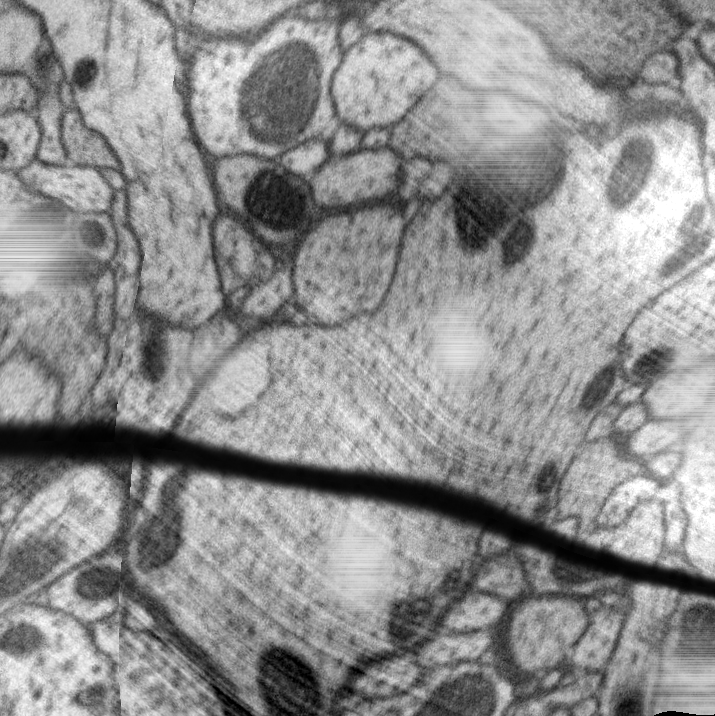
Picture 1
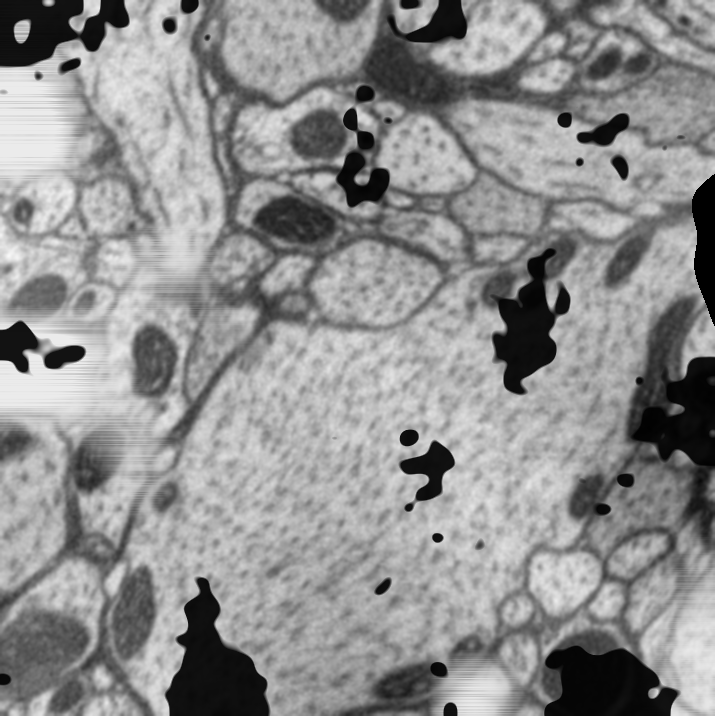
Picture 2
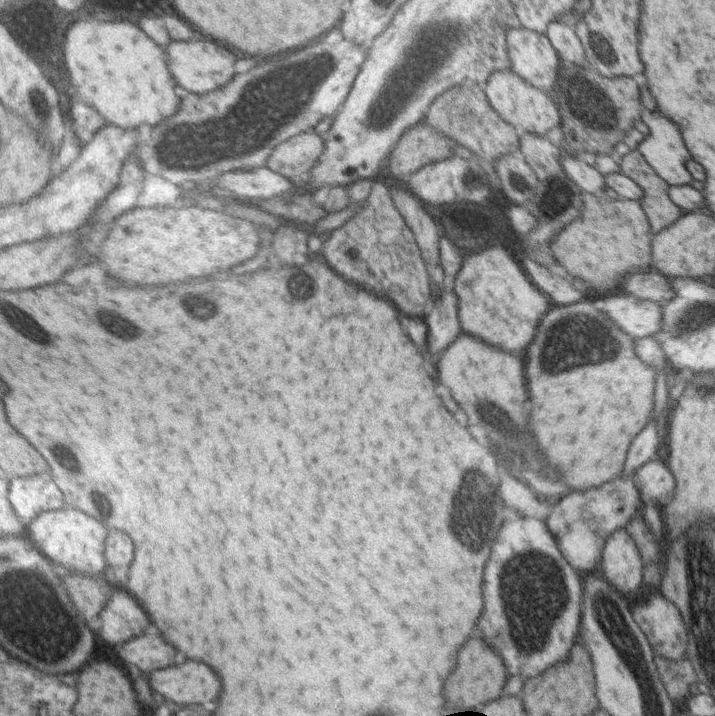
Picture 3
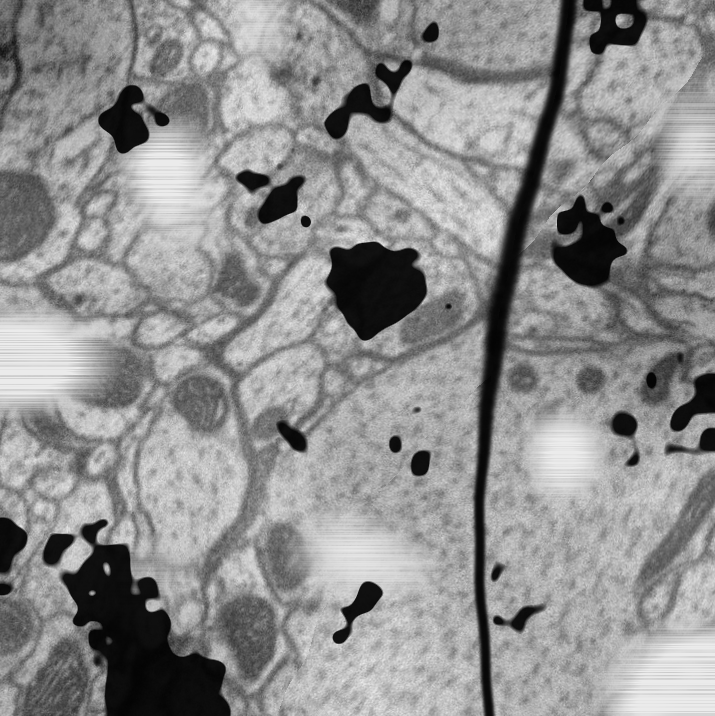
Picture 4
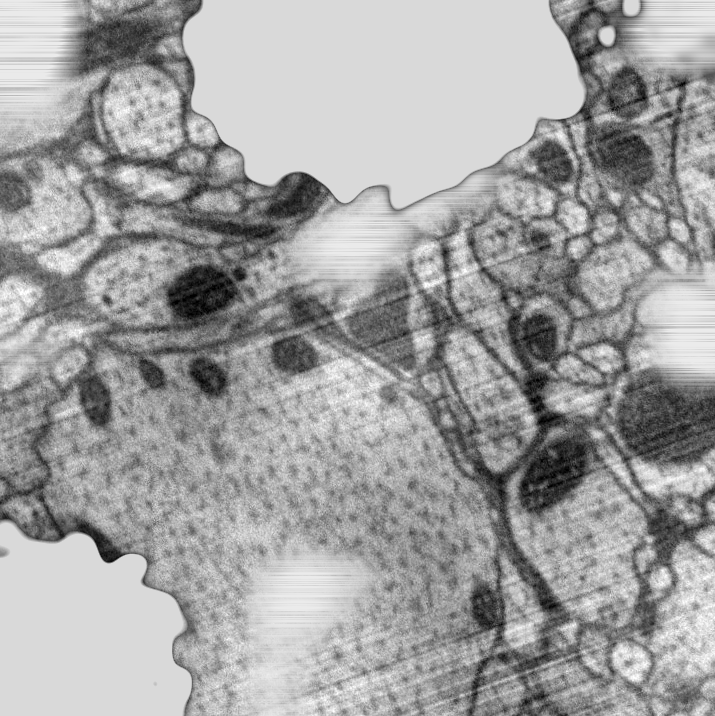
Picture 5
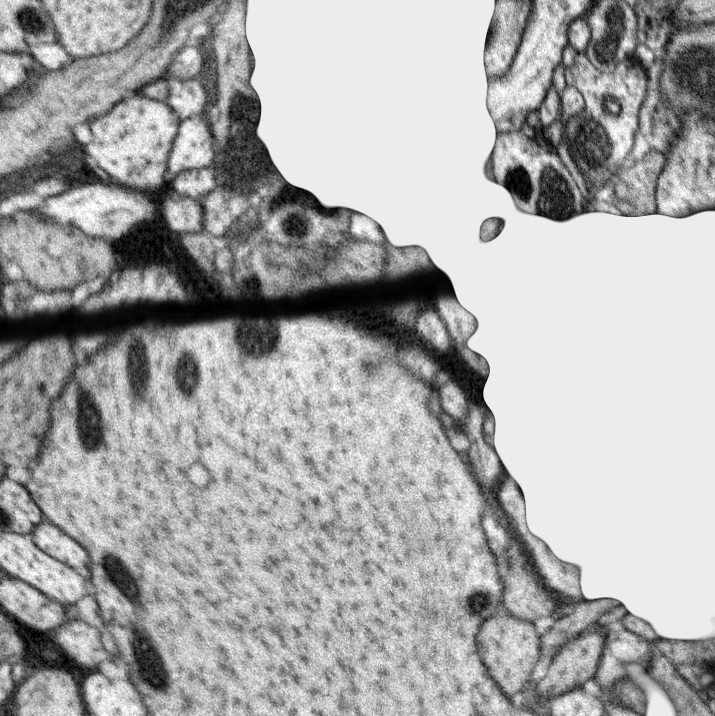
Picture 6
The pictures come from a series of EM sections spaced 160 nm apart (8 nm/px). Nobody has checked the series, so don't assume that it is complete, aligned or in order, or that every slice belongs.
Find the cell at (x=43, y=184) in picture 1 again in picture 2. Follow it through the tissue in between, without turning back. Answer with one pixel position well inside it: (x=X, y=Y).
(x=113, y=260)

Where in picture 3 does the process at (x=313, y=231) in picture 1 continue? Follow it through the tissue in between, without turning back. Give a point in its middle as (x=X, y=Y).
(x=161, y=248)

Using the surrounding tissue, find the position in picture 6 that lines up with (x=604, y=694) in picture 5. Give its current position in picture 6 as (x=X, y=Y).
(x=624, y=650)

